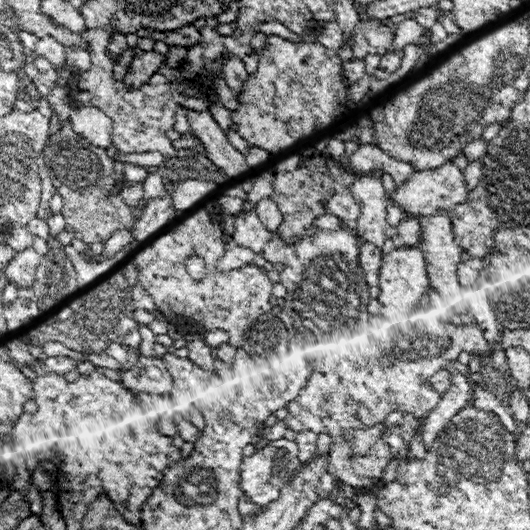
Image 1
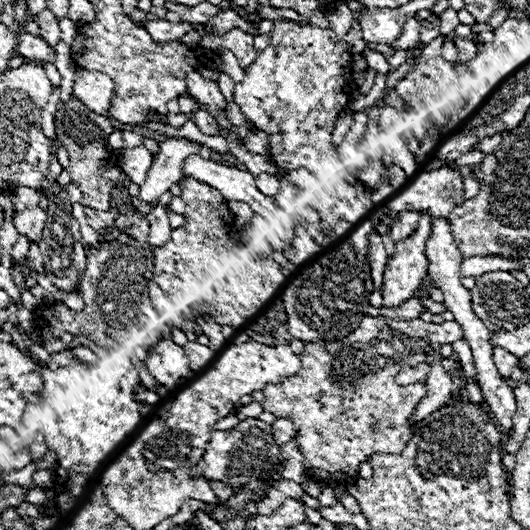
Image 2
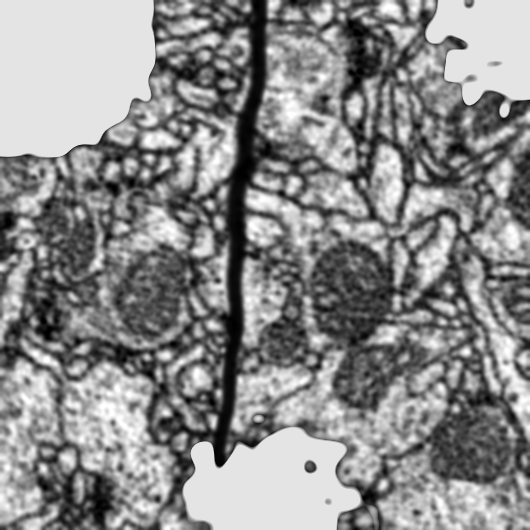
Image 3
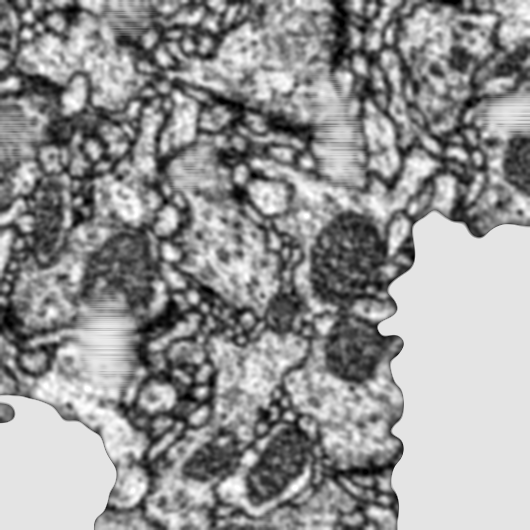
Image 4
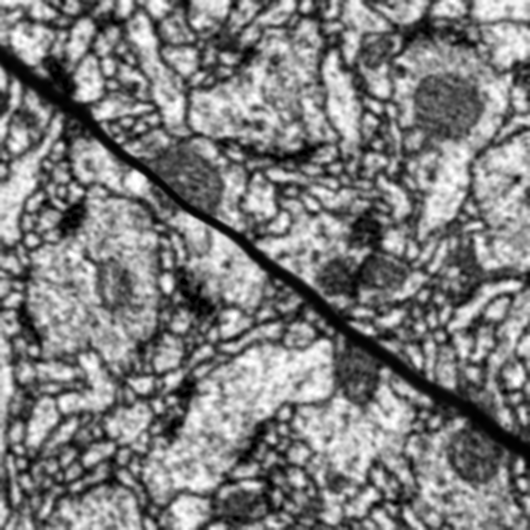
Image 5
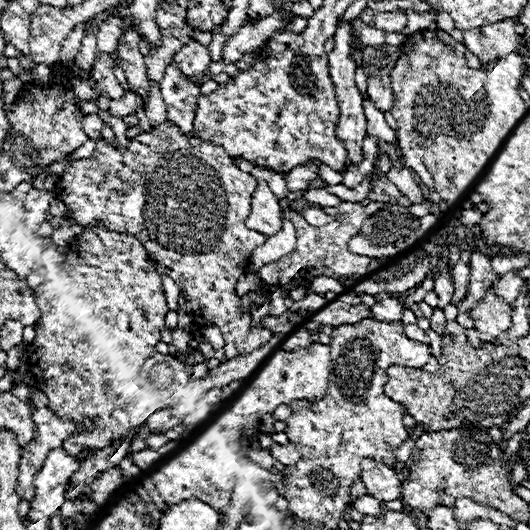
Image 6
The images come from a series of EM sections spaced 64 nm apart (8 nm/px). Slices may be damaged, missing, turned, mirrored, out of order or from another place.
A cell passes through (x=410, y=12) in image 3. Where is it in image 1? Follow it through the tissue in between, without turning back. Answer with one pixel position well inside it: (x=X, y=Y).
(x=389, y=63)

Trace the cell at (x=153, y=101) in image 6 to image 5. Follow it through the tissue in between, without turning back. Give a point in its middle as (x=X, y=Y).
(x=147, y=121)

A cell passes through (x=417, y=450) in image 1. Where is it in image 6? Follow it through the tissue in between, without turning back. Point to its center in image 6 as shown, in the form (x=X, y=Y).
(x=357, y=420)

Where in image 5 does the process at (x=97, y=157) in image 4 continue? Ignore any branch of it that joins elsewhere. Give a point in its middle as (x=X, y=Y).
(x=77, y=193)

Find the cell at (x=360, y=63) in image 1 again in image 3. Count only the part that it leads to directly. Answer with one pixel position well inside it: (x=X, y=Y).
(x=402, y=34)

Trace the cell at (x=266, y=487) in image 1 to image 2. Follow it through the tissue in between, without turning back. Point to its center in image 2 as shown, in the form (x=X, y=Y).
(x=235, y=455)

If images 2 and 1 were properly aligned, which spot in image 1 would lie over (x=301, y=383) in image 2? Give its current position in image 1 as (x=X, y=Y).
(x=317, y=391)

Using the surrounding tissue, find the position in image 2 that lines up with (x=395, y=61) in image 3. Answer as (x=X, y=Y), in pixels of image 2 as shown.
(x=387, y=80)

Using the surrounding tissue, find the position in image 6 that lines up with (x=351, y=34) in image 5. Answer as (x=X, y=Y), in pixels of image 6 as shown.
(x=357, y=50)

